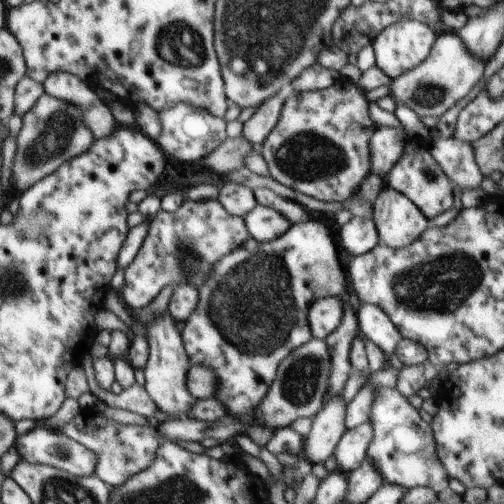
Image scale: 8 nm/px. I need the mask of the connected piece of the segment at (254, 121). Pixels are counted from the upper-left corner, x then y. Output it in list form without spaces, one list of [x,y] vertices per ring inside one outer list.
[[[284,96],[264,101],[251,118],[243,124],[243,137],[257,150],[262,146],[270,131],[278,122],[284,102]]]

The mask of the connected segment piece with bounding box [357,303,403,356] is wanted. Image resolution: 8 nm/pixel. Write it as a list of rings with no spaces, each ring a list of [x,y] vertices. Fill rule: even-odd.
[[[363,303],[357,320],[361,336],[370,339],[387,356],[395,352],[403,339],[396,325],[379,306]]]

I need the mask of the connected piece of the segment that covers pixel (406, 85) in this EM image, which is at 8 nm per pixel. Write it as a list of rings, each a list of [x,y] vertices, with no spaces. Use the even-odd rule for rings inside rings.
[[[457,34],[437,36],[430,54],[423,63],[391,81],[389,84],[390,96],[395,102],[401,102],[410,110],[414,110],[419,117],[440,117],[458,100],[464,98],[472,87],[483,78],[485,64],[468,52],[463,40]]]

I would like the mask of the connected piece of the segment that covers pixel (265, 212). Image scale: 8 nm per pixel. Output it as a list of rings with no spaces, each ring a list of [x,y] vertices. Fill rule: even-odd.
[[[257,204],[244,220],[251,238],[258,242],[276,240],[293,225],[282,213],[260,204]]]

